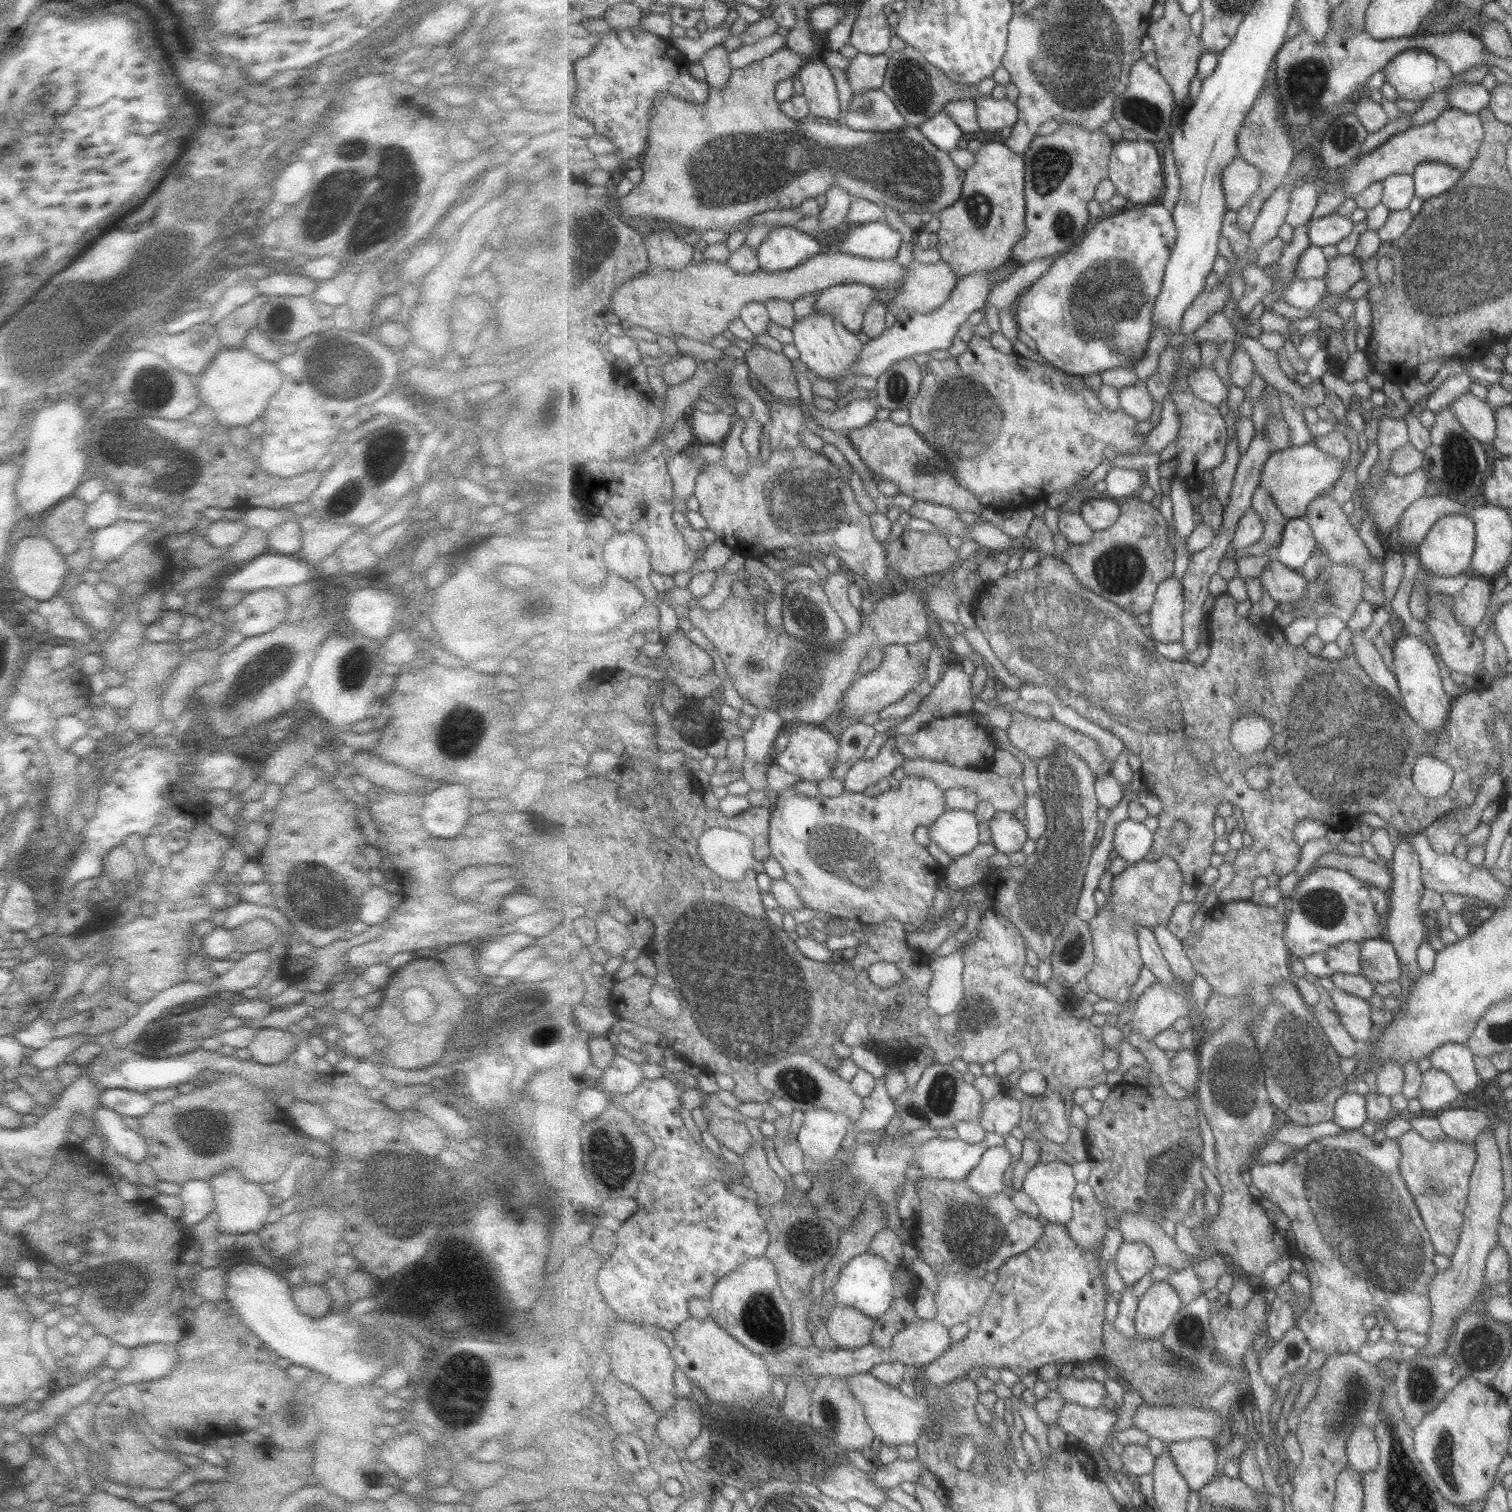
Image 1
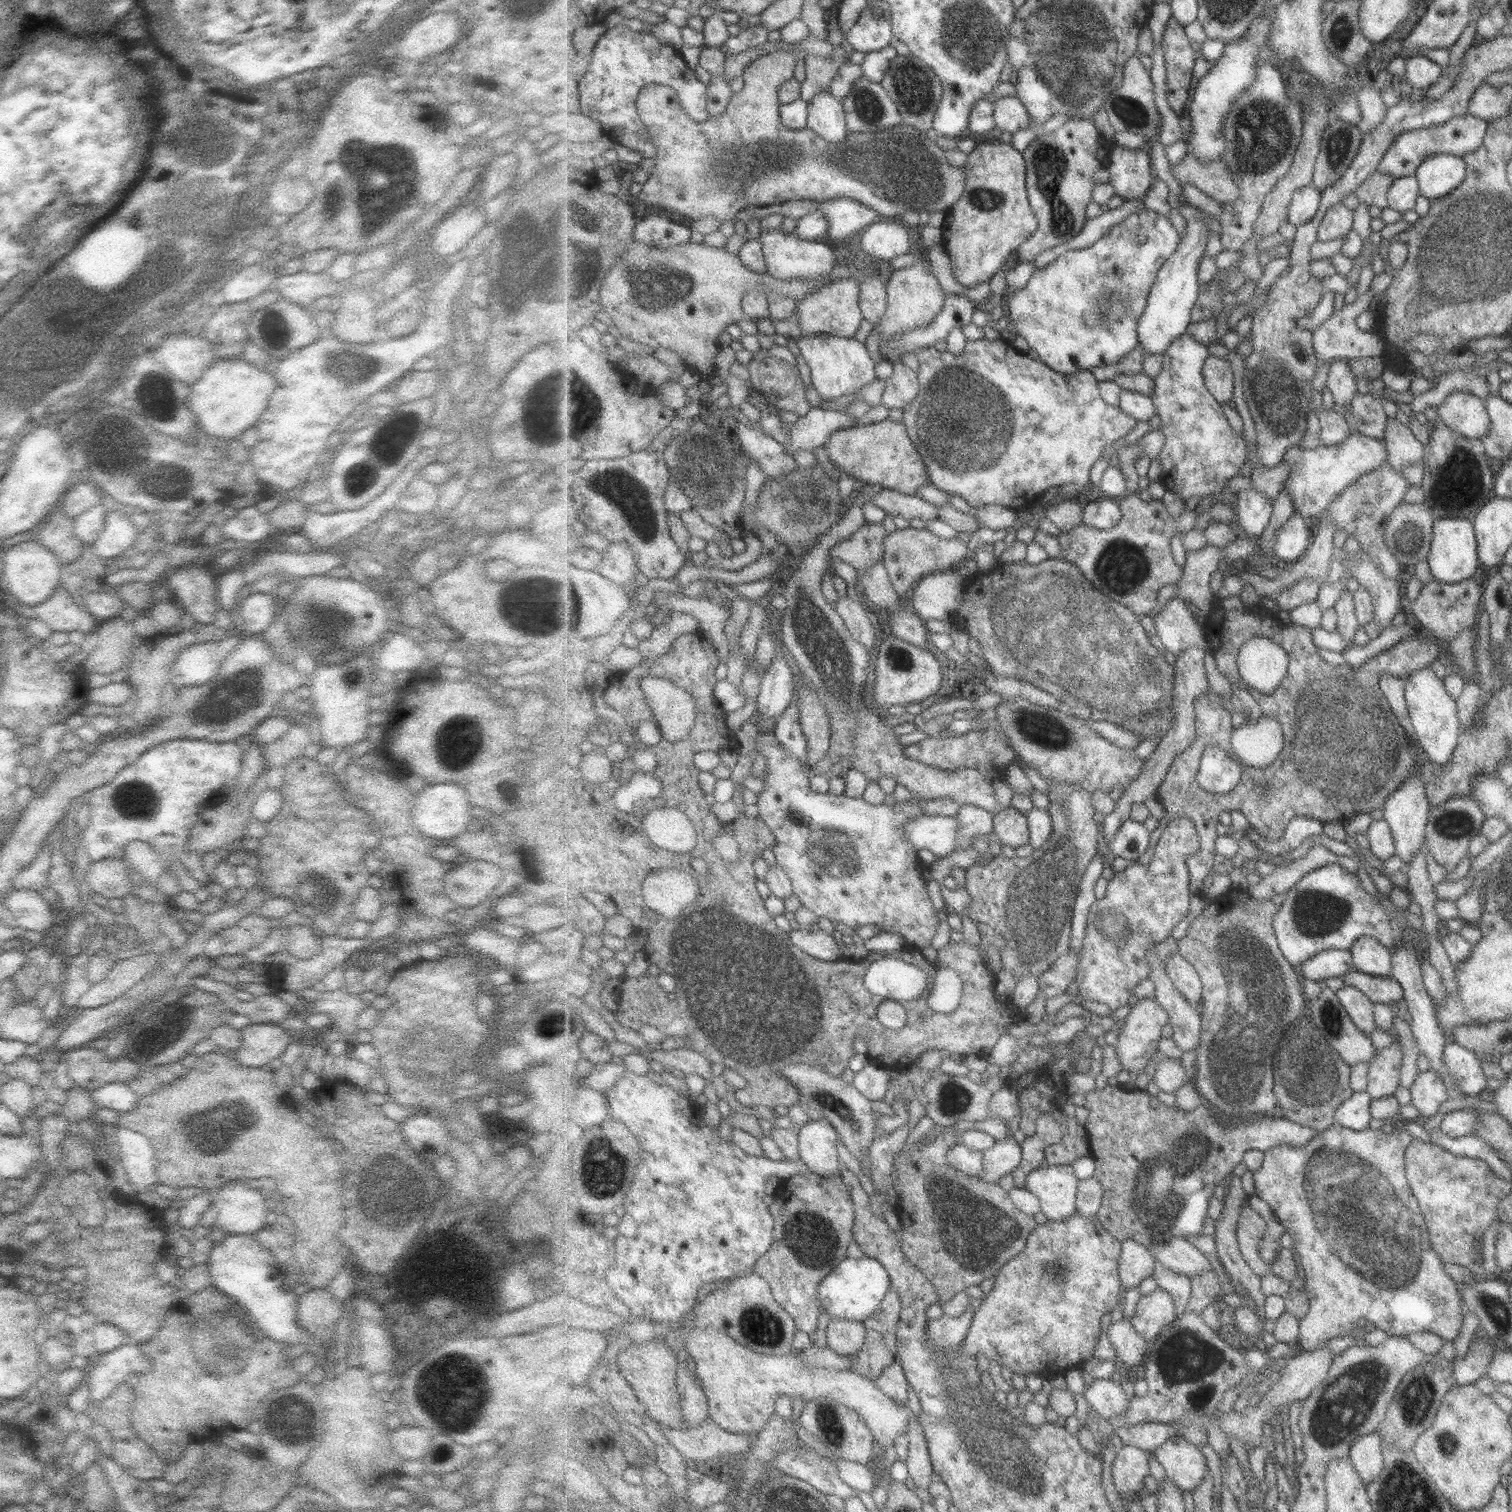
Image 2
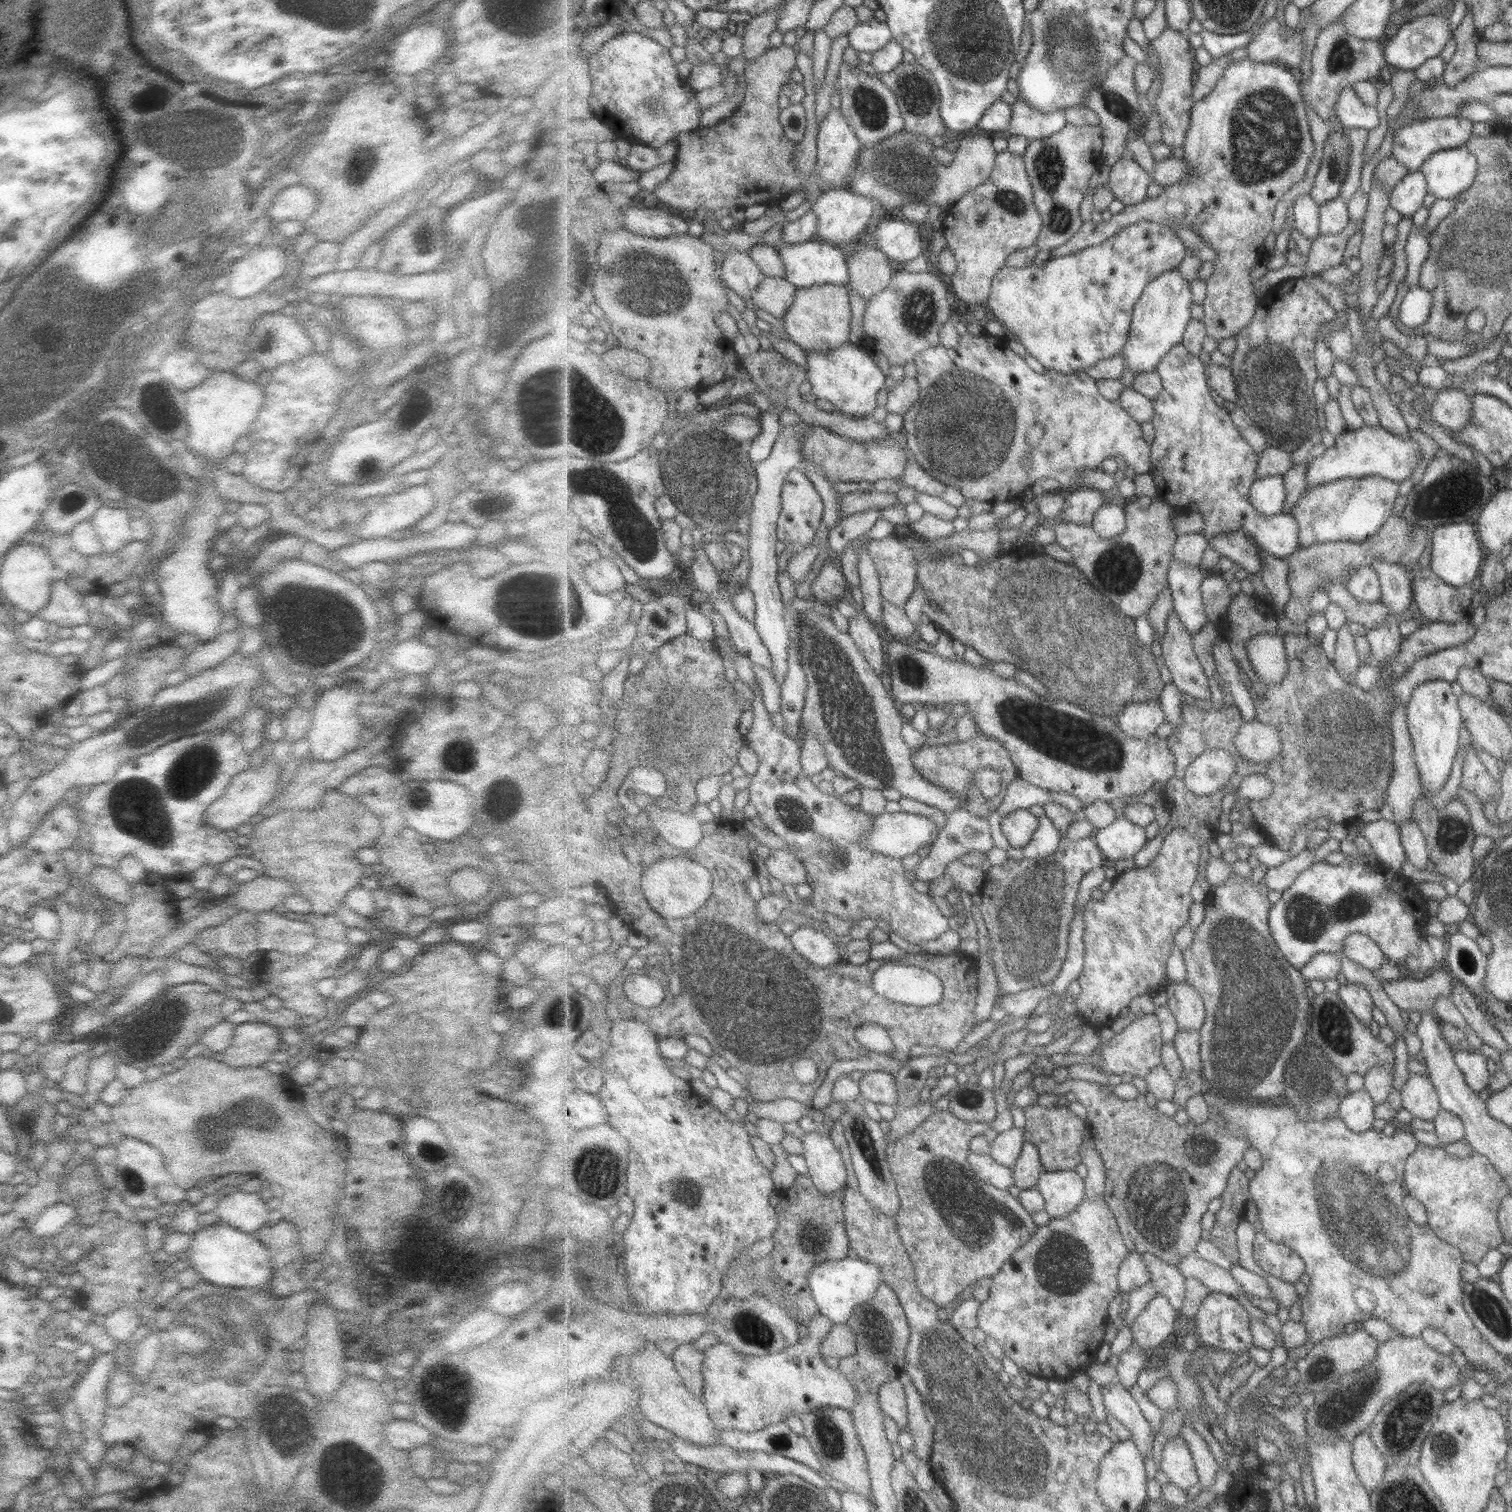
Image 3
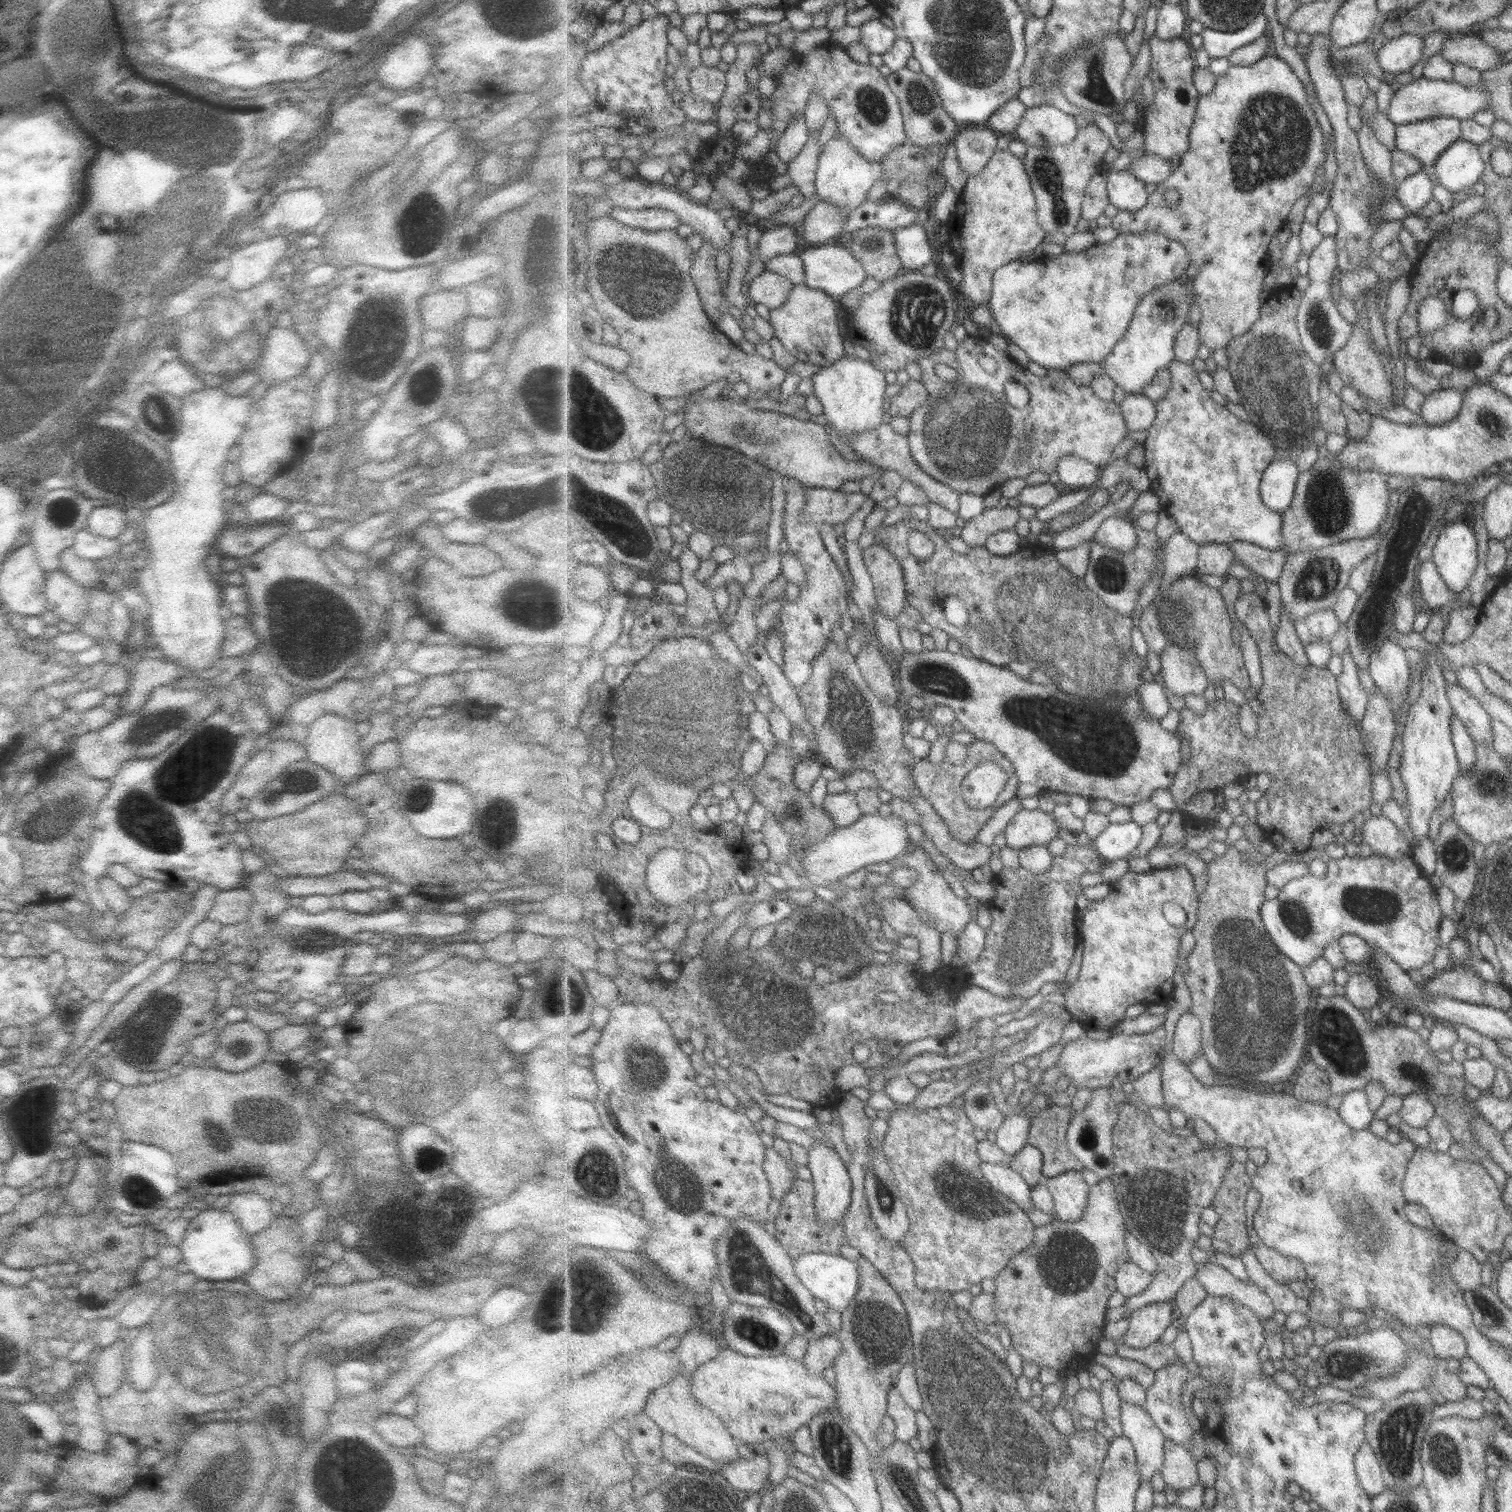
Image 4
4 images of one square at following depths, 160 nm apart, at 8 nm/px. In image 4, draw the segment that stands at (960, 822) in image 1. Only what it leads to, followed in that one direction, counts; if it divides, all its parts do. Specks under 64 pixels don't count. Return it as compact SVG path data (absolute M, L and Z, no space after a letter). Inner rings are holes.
M873 813L865 815L855 824L836 828L825 839L818 840L813 847L802 849L799 855L803 876L799 876L804 889L813 890L817 886L828 887L848 877L853 872L859 872L861 868L869 864L879 862L890 863L893 859L902 855L909 844L909 836L905 827L905 820L901 816L890 813L888 817Z

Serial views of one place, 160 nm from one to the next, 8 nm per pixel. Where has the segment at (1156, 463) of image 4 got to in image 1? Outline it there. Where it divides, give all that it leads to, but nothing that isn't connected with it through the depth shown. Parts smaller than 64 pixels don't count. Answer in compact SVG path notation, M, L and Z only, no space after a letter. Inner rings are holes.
M1191 341L1180 349L1182 359L1173 374L1169 385L1173 403L1179 411L1181 428L1176 438L1176 455L1178 461L1175 477L1183 481L1187 488L1195 487L1204 489L1203 476L1207 472L1213 472L1223 464L1227 450L1227 422L1221 414L1219 407L1209 404L1205 400L1199 400L1190 387L1188 376L1202 366L1202 345L1197 341ZM1307 518L1290 519L1283 529L1282 539L1277 547L1276 560L1289 568L1300 570L1317 548L1316 538Z

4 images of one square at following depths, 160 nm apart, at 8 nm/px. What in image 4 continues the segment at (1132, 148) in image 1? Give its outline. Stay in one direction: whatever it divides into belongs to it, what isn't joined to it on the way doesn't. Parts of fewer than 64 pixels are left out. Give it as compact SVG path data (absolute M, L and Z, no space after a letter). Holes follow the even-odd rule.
M1129 170L1108 172L1108 196L1110 204L1131 213L1141 210L1150 199L1145 183Z

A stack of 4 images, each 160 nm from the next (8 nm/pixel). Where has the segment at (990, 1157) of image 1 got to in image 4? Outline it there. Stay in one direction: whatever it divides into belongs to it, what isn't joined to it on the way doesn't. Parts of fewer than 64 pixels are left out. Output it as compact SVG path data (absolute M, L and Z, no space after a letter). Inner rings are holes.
M1016 1112L1009 1116L996 1133L996 1146L1011 1158L1019 1155L1023 1148L1028 1146L1030 1139L1031 1119L1019 1116Z

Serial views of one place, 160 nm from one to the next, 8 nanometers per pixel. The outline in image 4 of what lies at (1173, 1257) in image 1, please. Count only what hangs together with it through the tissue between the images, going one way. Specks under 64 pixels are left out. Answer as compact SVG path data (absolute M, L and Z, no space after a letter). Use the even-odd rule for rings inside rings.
M1218 1264L1199 1265L1195 1278L1209 1295L1230 1297L1247 1308L1254 1309L1259 1320L1275 1316L1276 1308L1270 1296L1251 1281L1239 1280L1225 1267Z

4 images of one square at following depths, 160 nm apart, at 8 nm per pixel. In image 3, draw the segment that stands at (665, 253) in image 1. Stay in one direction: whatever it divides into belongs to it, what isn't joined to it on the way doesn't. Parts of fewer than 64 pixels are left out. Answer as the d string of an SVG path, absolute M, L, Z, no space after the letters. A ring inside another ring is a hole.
M628 207L624 210L624 227L649 238L667 238L687 232L687 222L677 215L653 207Z

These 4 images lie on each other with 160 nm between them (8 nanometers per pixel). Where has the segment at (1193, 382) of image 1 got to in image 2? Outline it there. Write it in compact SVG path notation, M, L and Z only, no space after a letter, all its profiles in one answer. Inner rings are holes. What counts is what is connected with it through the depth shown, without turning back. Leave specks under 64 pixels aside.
M1210 356L1204 366L1206 387L1215 399L1223 404L1233 401L1233 370L1229 362L1215 356Z

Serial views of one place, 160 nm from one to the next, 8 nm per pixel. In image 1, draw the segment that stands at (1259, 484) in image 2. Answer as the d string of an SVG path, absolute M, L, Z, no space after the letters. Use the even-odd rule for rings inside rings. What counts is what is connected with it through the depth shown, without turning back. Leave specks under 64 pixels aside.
M1259 486L1252 498L1252 507L1264 520L1265 532L1262 539L1256 544L1247 548L1242 548L1237 557L1253 558L1268 553L1273 547L1277 547L1282 539L1282 532L1288 523L1287 517L1278 507L1273 495L1265 488Z

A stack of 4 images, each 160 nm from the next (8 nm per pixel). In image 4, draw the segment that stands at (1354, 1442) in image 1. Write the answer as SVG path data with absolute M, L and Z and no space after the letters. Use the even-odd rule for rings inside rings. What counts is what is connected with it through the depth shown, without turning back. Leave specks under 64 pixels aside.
M1367 1442L1363 1443L1356 1455L1356 1471L1362 1487L1372 1497L1385 1491L1386 1481L1382 1475L1382 1465L1378 1453Z

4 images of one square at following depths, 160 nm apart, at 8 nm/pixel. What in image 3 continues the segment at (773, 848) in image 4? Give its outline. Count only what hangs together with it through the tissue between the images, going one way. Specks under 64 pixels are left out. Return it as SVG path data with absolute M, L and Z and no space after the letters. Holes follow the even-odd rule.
M773 849L771 856L765 861L768 874L776 878L789 891L792 886L807 883L808 870L787 849Z

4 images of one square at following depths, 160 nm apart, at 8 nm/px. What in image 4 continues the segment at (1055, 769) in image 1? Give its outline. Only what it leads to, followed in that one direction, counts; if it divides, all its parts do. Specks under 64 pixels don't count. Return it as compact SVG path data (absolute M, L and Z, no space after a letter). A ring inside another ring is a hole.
M1068 846L1063 856L1055 857L1052 867L1045 874L1034 874L1025 868L1009 870L1005 868L1001 876L994 879L995 898L990 910L992 926L988 929L986 947L979 958L967 966L963 966L968 982L979 986L1003 998L1023 998L1029 1000L1031 996L1047 982L1064 982L1071 960L1075 956L1077 944L1081 942L1077 930L1077 898L1084 889L1081 886L1081 876L1087 872L1099 872L1105 862L1093 846Z

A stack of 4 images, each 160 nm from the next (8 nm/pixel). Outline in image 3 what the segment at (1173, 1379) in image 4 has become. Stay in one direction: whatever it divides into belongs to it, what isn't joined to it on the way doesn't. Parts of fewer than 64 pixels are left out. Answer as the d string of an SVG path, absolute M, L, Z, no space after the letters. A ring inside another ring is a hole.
M1183 1425L1179 1429L1177 1436L1186 1440L1191 1449L1191 1454L1194 1456L1194 1463L1200 1476L1199 1485L1201 1486L1201 1491L1209 1490L1209 1486L1215 1482L1215 1476L1217 1476L1220 1466L1211 1452L1208 1442L1191 1425Z

